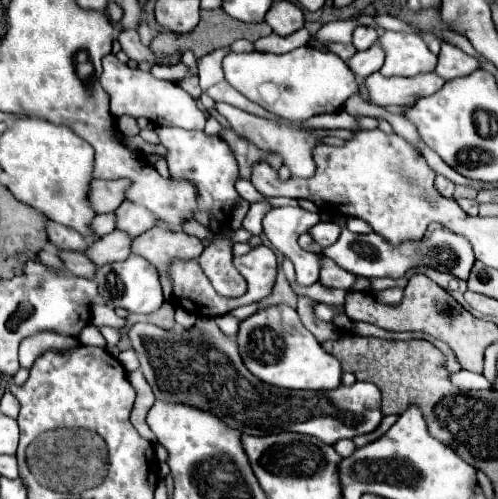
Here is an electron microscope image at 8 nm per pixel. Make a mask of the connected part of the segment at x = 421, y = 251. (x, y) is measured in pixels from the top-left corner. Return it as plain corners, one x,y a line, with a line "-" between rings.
337,220
343,226
343,232
339,240
325,248
323,254
331,260
337,262
337,266
353,266
353,274
357,276
367,276
367,278
401,278
407,274
407,270
417,268
417,266
431,266
439,272
453,274
461,280
469,278
469,272
475,264
475,256
471,250
471,244
467,238
461,234
455,234
445,228
437,228
431,232
431,236
421,238
421,240
407,240
401,242
399,246
391,246
385,238
379,238
379,234
353,234
347,230
345,220

